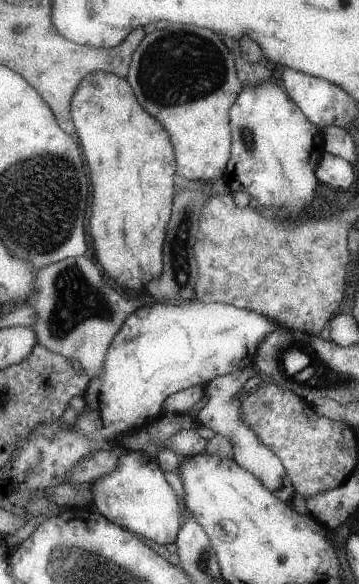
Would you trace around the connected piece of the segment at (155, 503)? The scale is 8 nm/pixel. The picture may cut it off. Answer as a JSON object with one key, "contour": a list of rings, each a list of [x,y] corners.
{"contour":[[[124,451],[118,457],[116,468],[91,481],[92,507],[95,512],[102,514],[106,520],[124,528],[133,534],[141,534],[142,538],[156,542],[158,545],[172,544],[177,538],[178,516],[180,506],[174,500],[174,492],[164,480],[164,474],[158,470],[151,455],[140,451]]]}

